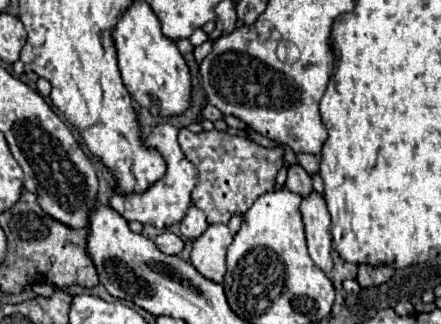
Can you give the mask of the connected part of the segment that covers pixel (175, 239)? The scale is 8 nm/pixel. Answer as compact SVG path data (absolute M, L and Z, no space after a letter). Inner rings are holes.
M171 232L159 234L153 242L155 242L155 246L157 246L161 252L165 252L165 254L179 254L181 248L183 248L183 240L181 240L179 236L171 234Z

